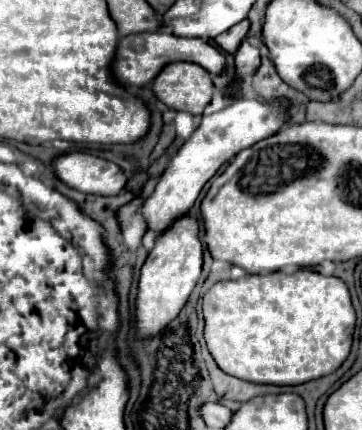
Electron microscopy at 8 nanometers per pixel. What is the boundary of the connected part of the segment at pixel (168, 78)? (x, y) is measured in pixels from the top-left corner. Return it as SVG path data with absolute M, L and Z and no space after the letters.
M170 62L152 82L152 92L172 110L202 114L212 100L210 74L192 62Z

